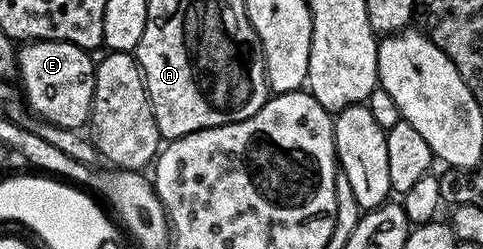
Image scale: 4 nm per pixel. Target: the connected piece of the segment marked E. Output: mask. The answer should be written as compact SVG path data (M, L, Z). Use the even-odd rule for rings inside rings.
M29 41L18 49L18 78L24 88L24 97L33 109L35 116L42 121L56 124L58 127L79 130L89 124L94 99L94 83L96 82L96 65L90 63L87 49L65 41Z

